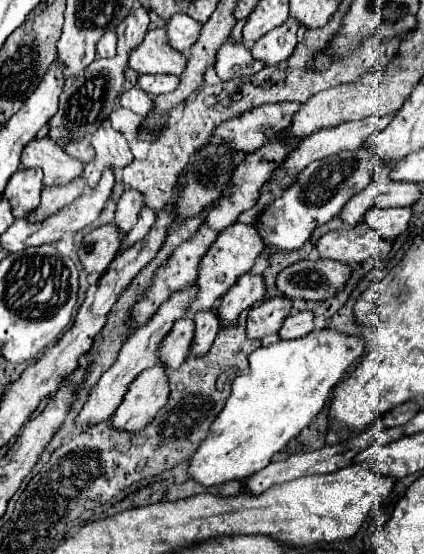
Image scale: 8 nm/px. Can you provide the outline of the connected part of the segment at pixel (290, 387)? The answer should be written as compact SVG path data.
M321 329L311 331L299 339L277 341L273 345L265 345L249 355L249 373L239 375L233 381L231 397L225 403L225 409L213 421L209 437L201 443L197 453L191 457L189 477L199 481L205 487L221 485L231 479L245 479L255 471L261 471L271 463L271 457L277 455L289 441L293 441L303 427L307 427L315 415L323 409L329 399L333 387L339 383L347 367L359 359L363 353L363 339L357 335L339 333L337 329Z

